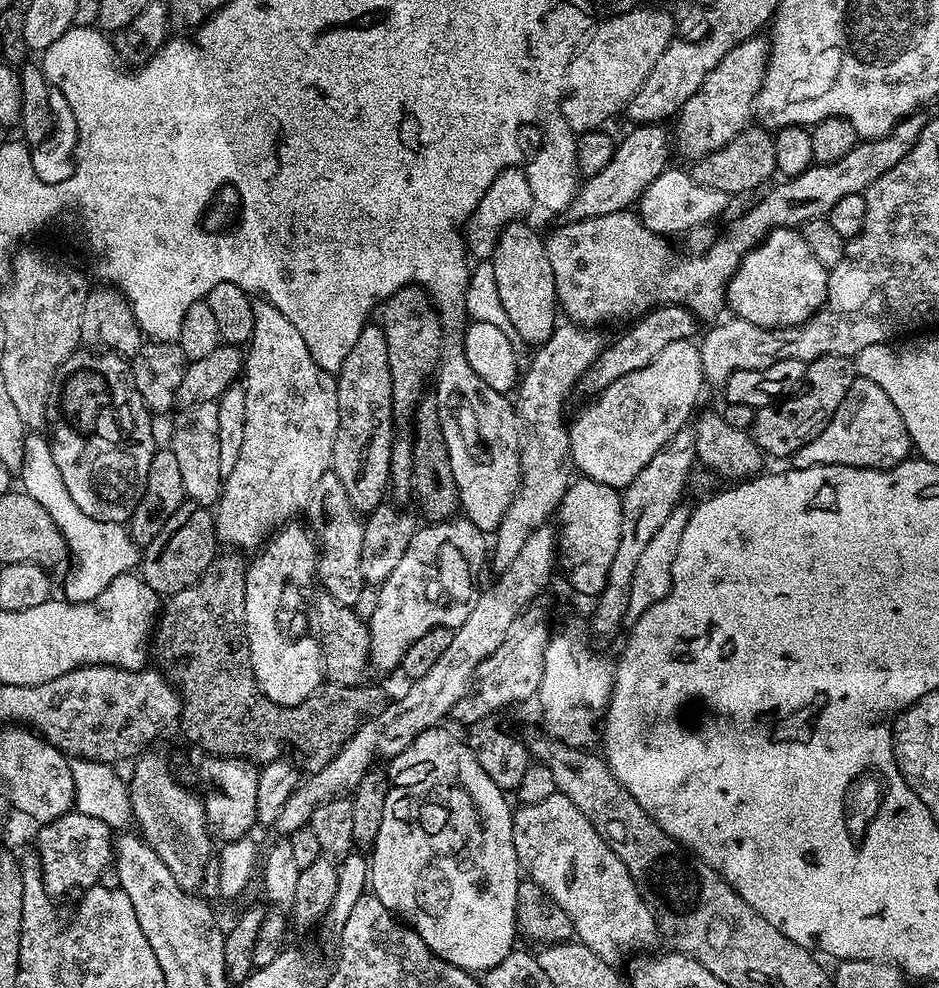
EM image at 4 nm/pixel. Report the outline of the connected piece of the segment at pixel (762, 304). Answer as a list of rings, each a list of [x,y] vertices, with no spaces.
[[[774,228],[755,248],[749,250],[740,261],[740,268],[730,278],[728,283],[728,294],[726,304],[729,309],[733,308],[735,315],[746,322],[754,322],[754,326],[762,326],[763,328],[792,328],[795,324],[804,324],[807,320],[812,319],[812,315],[824,305],[824,299],[828,293],[828,274],[829,269],[822,266],[822,262],[818,262],[818,258],[814,258],[814,253],[810,251],[810,246],[806,246],[806,238],[803,231],[794,228]]]

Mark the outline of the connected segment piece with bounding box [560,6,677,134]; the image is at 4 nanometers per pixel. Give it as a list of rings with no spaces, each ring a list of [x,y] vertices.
[[[647,6],[609,16],[597,24],[570,62],[564,79],[560,109],[573,133],[597,131],[611,116],[618,115],[623,108],[625,111],[642,82],[646,82],[646,74],[654,70],[654,62],[662,58],[662,50],[666,50],[676,35],[671,14]]]

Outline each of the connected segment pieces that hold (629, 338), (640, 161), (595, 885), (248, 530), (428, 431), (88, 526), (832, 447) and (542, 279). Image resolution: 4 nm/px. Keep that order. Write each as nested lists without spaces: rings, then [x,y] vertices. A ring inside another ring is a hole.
[[[661,304],[641,315],[640,320],[633,328],[628,328],[612,345],[605,347],[600,356],[594,361],[588,373],[584,375],[583,387],[593,388],[593,393],[599,394],[605,388],[609,388],[618,378],[626,378],[626,374],[634,374],[634,370],[642,370],[666,350],[666,346],[671,346],[679,340],[692,340],[695,337],[698,321],[688,308],[683,308],[680,304]]]
[[[663,123],[635,125],[624,137],[619,137],[614,158],[598,174],[587,177],[579,185],[574,199],[568,203],[566,216],[569,221],[598,218],[602,214],[614,214],[631,209],[640,195],[670,166],[668,155],[673,155],[674,144],[670,132]]]
[[[556,791],[543,802],[517,807],[512,814],[512,841],[516,851],[516,862],[523,875],[525,872],[531,883],[542,886],[542,890],[546,890],[546,894],[550,894],[550,898],[554,898],[554,902],[558,902],[558,906],[566,910],[566,914],[572,920],[575,939],[594,950],[598,958],[617,962],[616,960],[638,951],[639,948],[655,946],[656,940],[658,941],[656,919],[638,894],[634,878],[630,878],[630,870],[626,870],[622,858],[618,858],[618,854],[614,854],[610,846],[606,846],[598,830],[594,830],[586,814],[582,814],[582,810],[578,810],[578,806],[570,802],[570,798]]]
[[[256,298],[252,301],[252,313],[254,314],[254,330],[246,345],[246,355],[242,360],[242,383],[246,394],[246,431],[242,438],[242,450],[238,453],[238,462],[234,465],[234,470],[230,470],[228,476],[223,477],[220,490],[220,500],[214,505],[214,519],[216,522],[216,539],[221,545],[232,550],[244,550],[240,548],[252,548],[256,550],[265,543],[266,540],[277,529],[285,524],[295,521],[299,512],[300,515],[307,509],[310,502],[310,494],[314,494],[314,486],[318,486],[318,478],[326,474],[332,467],[332,455],[334,454],[334,438],[338,434],[338,394],[336,393],[336,376],[320,368],[318,362],[310,354],[306,342],[302,342],[302,334],[294,330],[294,322],[286,318],[275,306],[269,304],[263,298]]]
[[[423,393],[416,404],[412,417],[412,453],[414,454],[414,470],[412,471],[412,491],[414,500],[420,503],[424,511],[425,521],[447,522],[457,515],[460,507],[458,490],[454,482],[454,472],[450,465],[449,451],[442,435],[441,419],[438,418],[438,404],[435,393]]]
[[[38,432],[27,433],[23,442],[23,466],[18,473],[23,492],[34,502],[39,502],[46,514],[54,518],[54,526],[64,535],[70,553],[72,569],[64,580],[63,599],[80,604],[84,600],[93,600],[102,594],[122,574],[132,572],[142,559],[141,549],[134,543],[127,527],[114,522],[98,522],[98,518],[90,518],[70,498],[70,490],[66,490],[66,482],[54,463],[49,439]]]
[[[857,378],[850,390],[846,390],[846,398],[842,398],[842,406],[838,406],[834,418],[830,418],[826,430],[794,453],[790,464],[793,468],[825,464],[886,469],[909,459],[912,451],[912,439],[906,422],[902,414],[898,414],[898,406],[890,402],[886,390],[882,390],[882,386],[874,386],[874,382]]]
[[[515,220],[498,238],[491,262],[494,266],[495,281],[499,300],[506,310],[509,326],[517,341],[525,340],[531,346],[545,344],[558,326],[558,301],[554,270],[546,258],[544,240],[524,220]]]

